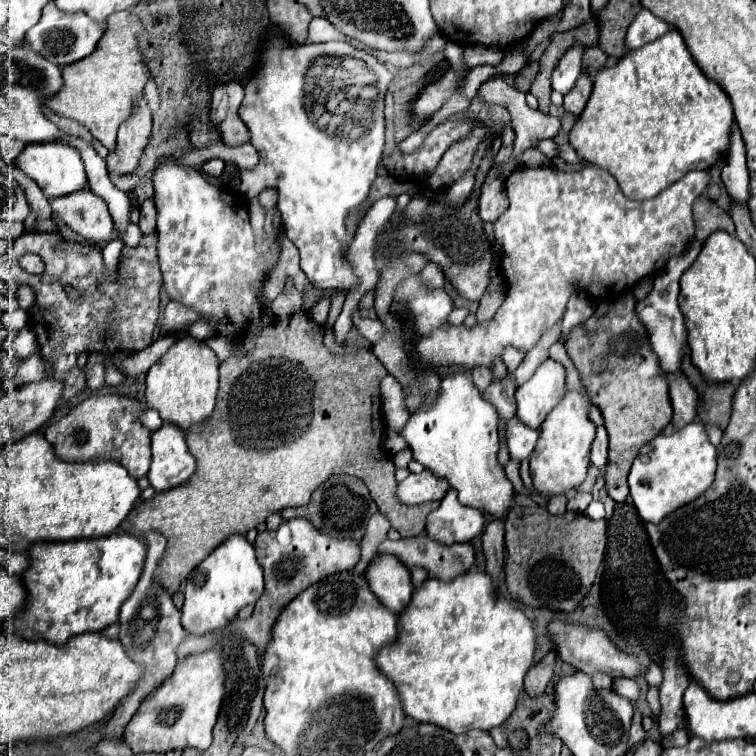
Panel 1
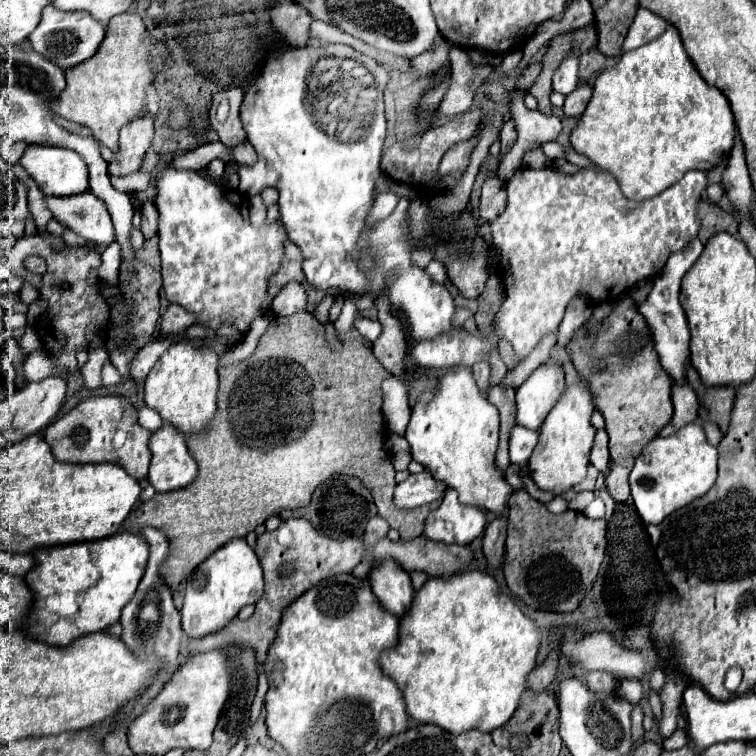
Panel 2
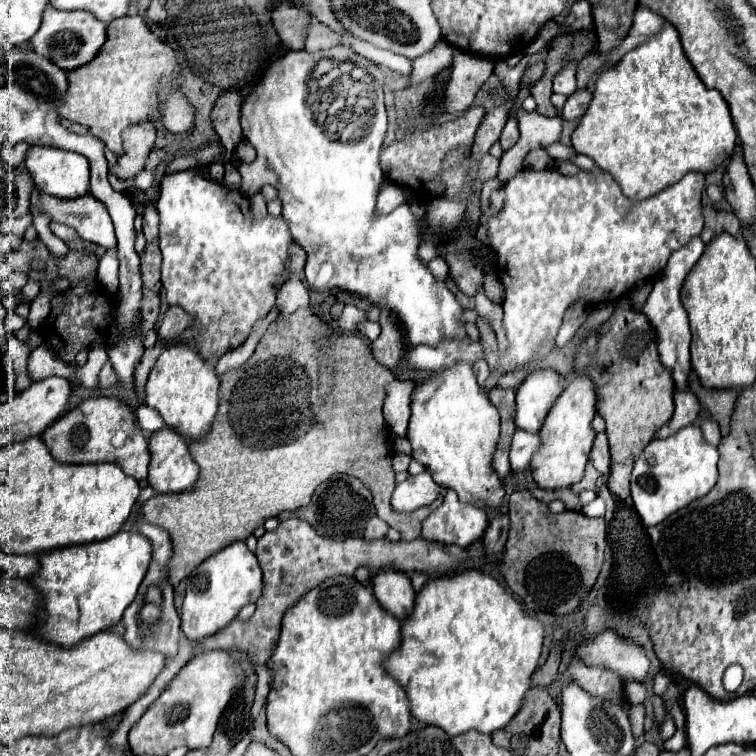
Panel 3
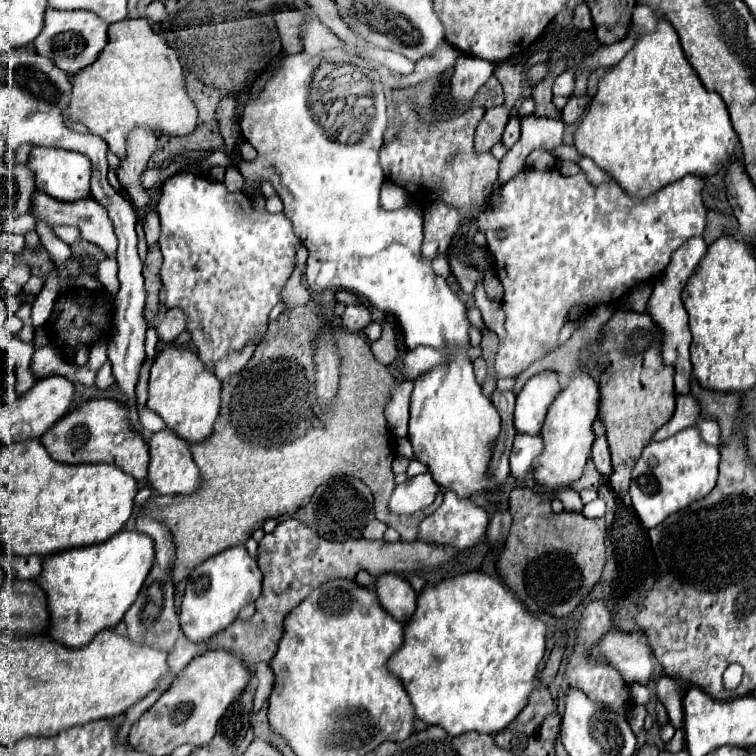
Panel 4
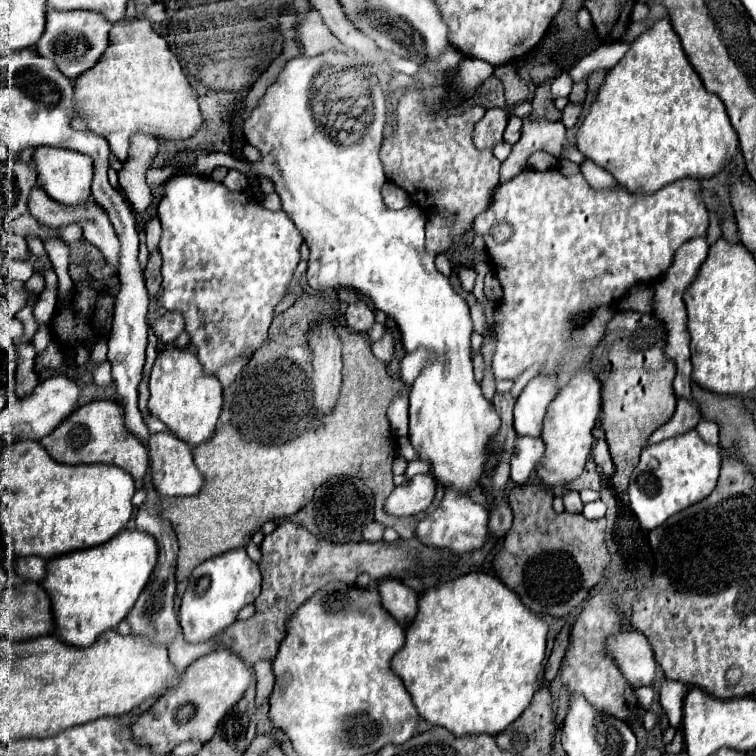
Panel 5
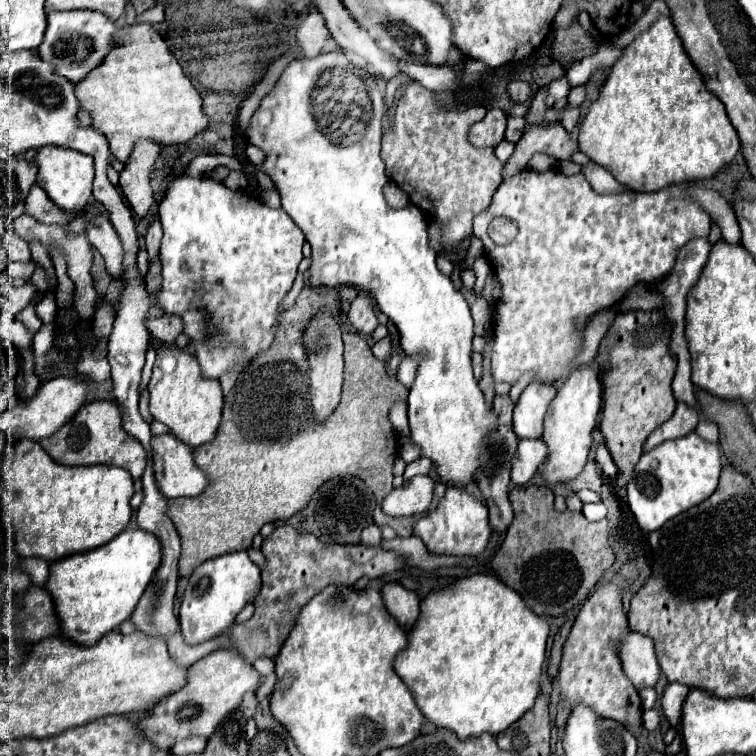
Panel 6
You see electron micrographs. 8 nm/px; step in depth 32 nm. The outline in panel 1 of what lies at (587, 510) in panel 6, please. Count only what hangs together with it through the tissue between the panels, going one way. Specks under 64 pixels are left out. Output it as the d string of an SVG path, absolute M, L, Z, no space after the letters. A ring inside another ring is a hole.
M592 500L590 504L588 504L588 508L586 508L586 512L584 512L588 518L592 518L592 520L600 520L600 518L604 518L604 504L600 502L600 500Z

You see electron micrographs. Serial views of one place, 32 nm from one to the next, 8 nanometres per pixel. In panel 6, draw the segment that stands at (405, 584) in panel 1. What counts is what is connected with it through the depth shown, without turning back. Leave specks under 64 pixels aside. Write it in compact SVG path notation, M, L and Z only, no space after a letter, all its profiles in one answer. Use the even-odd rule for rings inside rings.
M386 584L382 588L382 598L388 612L404 630L410 630L416 624L420 616L420 600L414 592L402 588L400 584Z

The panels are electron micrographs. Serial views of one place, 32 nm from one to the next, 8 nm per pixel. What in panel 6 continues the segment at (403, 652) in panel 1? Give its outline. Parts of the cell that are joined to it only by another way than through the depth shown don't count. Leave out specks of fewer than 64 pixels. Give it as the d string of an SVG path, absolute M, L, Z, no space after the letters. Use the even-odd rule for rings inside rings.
M474 574L440 592L428 594L420 604L420 620L408 632L408 648L394 660L396 674L414 692L424 718L458 734L460 740L478 738L484 732L496 736L520 720L540 694L540 676L548 640L548 622L534 614L518 592L492 574Z

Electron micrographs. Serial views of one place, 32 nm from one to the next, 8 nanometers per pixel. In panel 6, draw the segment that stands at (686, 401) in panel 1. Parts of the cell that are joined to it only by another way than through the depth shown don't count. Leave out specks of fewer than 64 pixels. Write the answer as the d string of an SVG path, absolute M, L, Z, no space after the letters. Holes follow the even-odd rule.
M678 404L672 418L668 422L664 422L662 426L658 426L648 436L648 440L644 444L644 452L650 452L652 448L660 446L664 440L676 440L676 438L688 436L696 428L698 422L700 422L700 414L694 408L688 408L686 404Z

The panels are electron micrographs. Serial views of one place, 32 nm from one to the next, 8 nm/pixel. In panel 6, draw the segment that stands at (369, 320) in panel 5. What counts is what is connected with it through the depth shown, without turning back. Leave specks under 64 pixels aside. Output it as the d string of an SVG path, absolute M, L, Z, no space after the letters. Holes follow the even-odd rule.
M360 290L358 296L352 300L348 320L364 336L370 336L376 330L378 318L376 318L376 312L374 312L374 302L366 292Z

